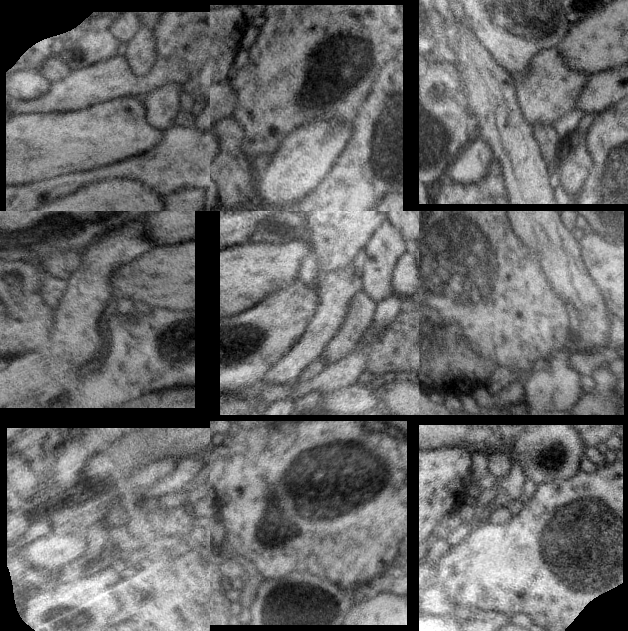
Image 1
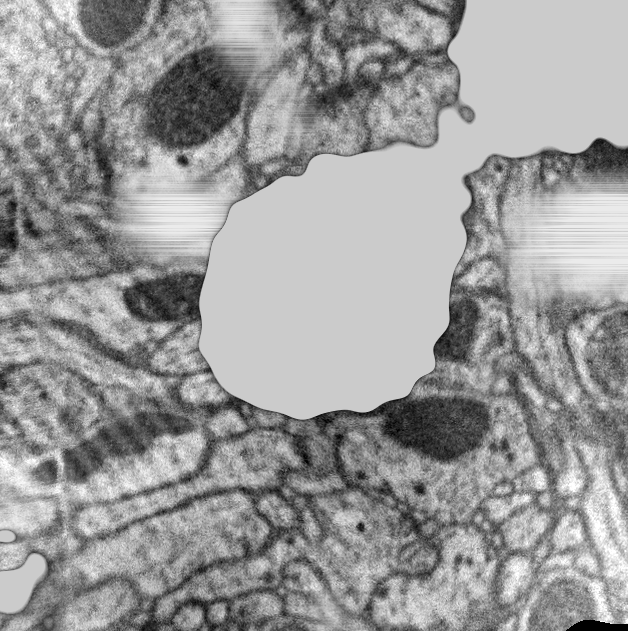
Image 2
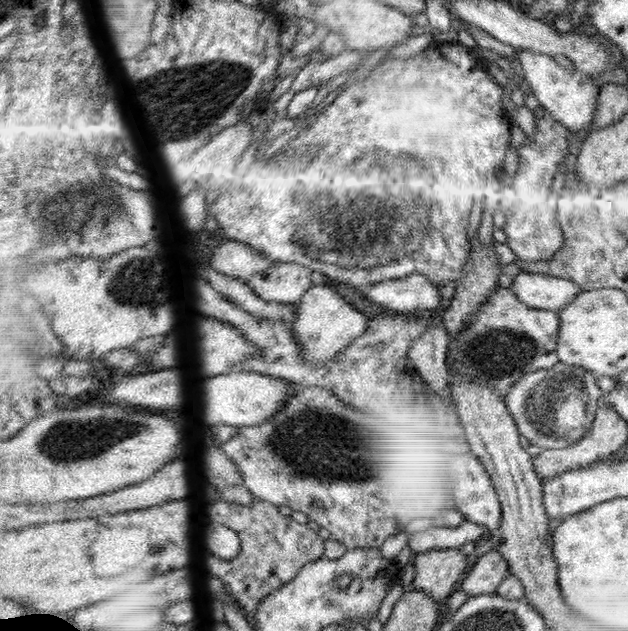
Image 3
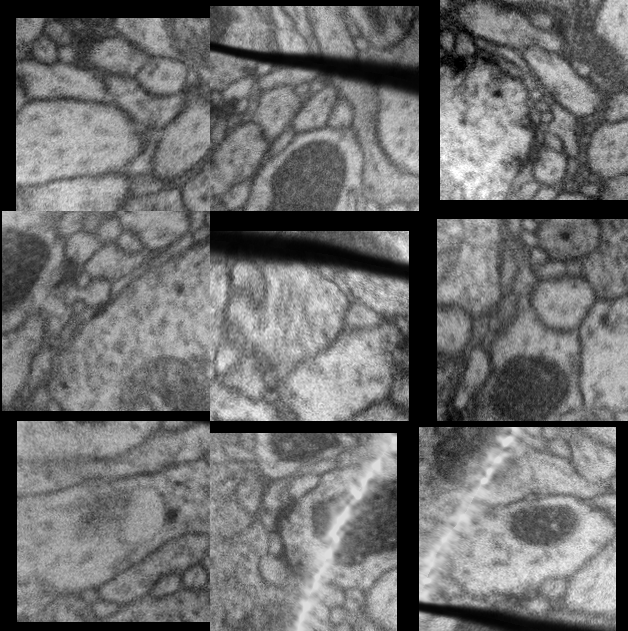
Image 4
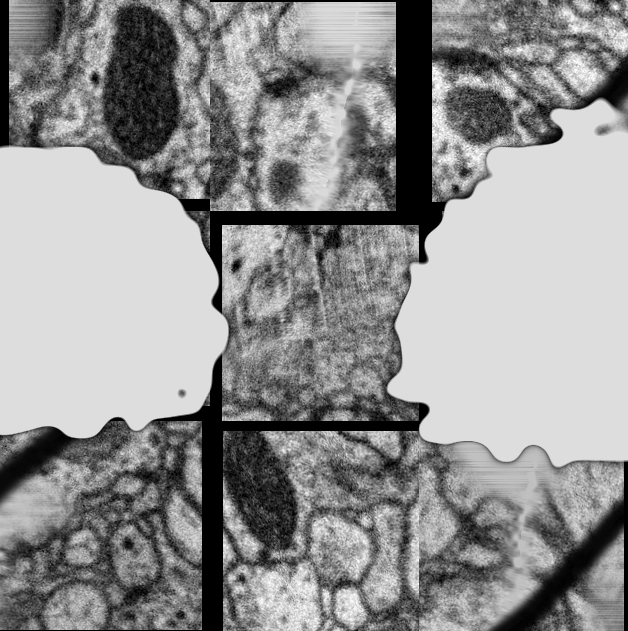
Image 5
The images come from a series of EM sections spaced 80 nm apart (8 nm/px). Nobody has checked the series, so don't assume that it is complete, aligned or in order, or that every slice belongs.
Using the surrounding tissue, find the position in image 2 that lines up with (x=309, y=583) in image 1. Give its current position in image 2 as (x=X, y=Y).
(x=143, y=19)

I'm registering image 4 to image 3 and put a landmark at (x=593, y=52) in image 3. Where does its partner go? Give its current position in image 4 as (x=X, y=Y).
(x=608, y=54)

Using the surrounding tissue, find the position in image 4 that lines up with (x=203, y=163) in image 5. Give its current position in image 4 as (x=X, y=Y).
(x=68, y=311)

